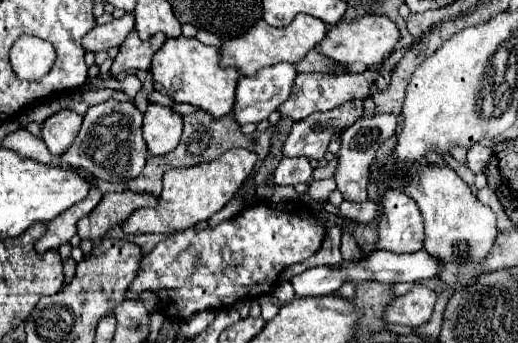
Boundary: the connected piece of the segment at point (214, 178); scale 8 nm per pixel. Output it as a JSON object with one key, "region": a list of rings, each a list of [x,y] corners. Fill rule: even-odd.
{"region":[[[229,149],[225,155],[211,163],[203,163],[197,167],[173,169],[167,171],[163,177],[163,193],[159,197],[157,207],[145,207],[133,211],[131,219],[121,225],[125,233],[177,233],[197,223],[209,219],[213,213],[225,207],[225,203],[241,189],[245,179],[249,177],[257,155],[247,149]]]}

